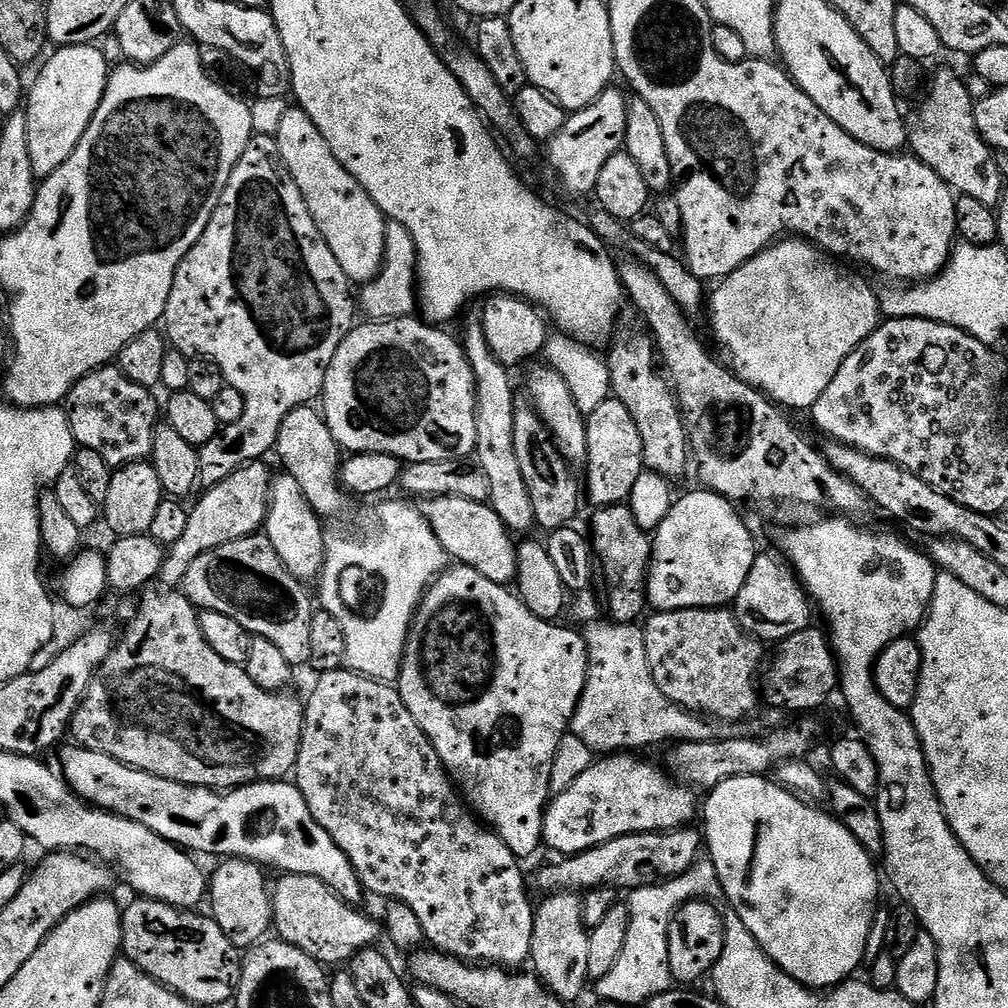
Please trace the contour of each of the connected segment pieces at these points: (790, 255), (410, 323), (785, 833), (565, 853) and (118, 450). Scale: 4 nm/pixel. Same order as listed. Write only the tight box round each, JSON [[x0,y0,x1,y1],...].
[[706,238,882,409],[322,315,476,465],[702,776,882,990],[543,754,698,857],[66,366,162,469]]

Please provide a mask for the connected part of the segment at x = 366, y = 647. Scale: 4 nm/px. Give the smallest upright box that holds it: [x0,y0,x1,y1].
[318,504,450,685]

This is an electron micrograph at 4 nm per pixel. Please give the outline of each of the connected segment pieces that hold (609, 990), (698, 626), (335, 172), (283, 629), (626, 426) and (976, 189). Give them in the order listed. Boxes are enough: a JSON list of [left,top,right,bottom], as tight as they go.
[[595,877,719,1006],[642,607,766,722],[275,106,389,285],[182,534,314,666],[586,398,645,508],[906,68,1006,209]]

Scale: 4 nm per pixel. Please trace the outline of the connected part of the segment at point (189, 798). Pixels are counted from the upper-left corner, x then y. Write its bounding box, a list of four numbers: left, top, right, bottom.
[58,747,366,905]

